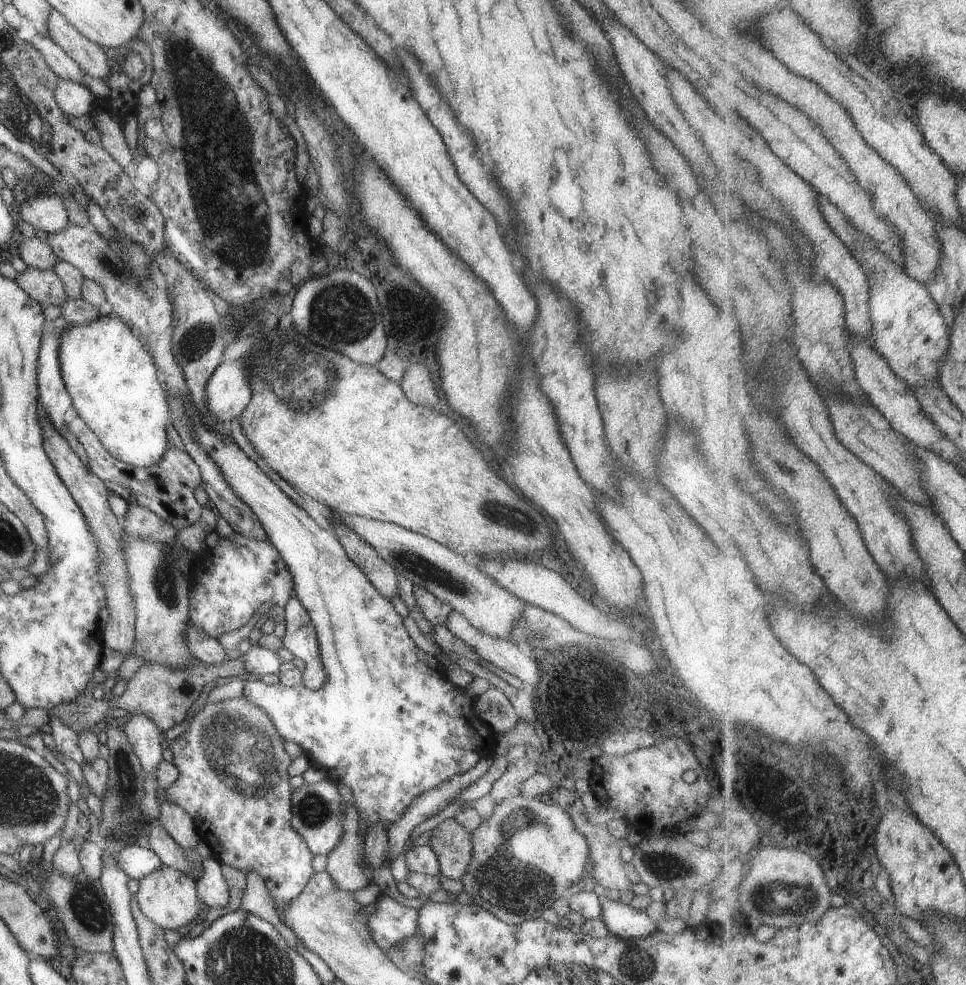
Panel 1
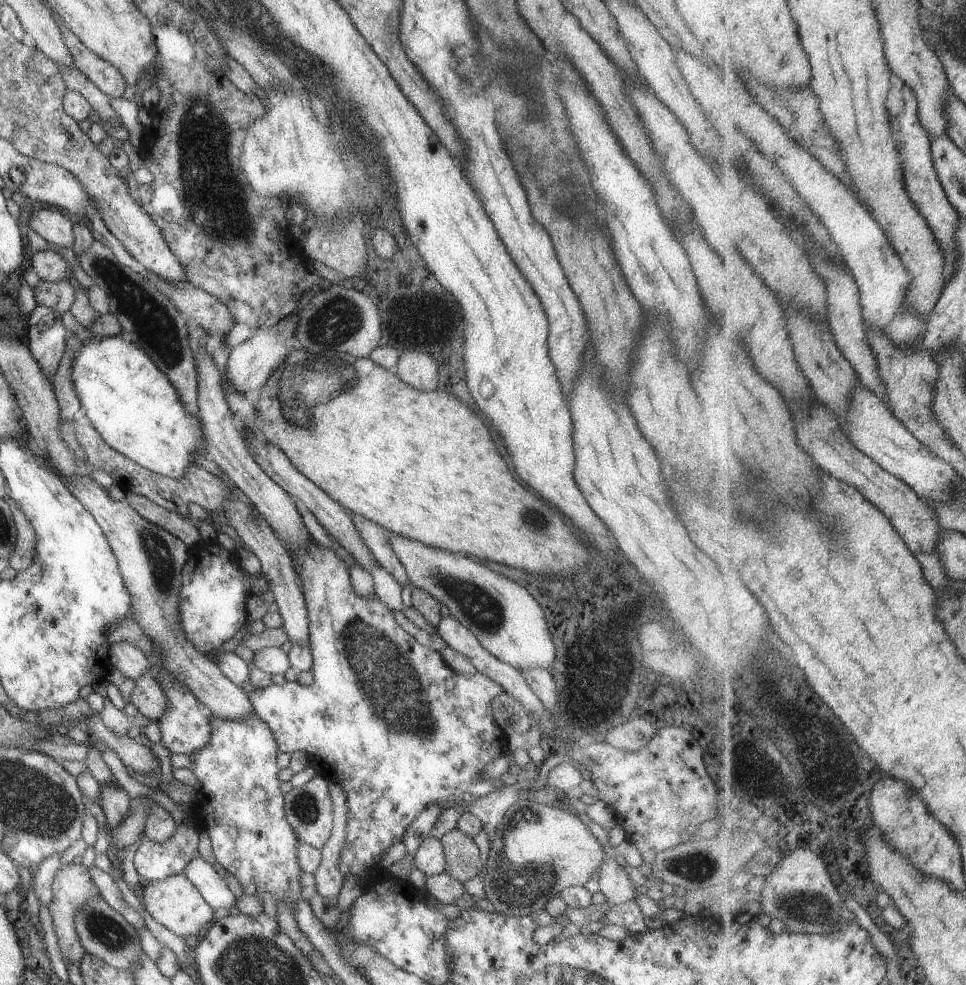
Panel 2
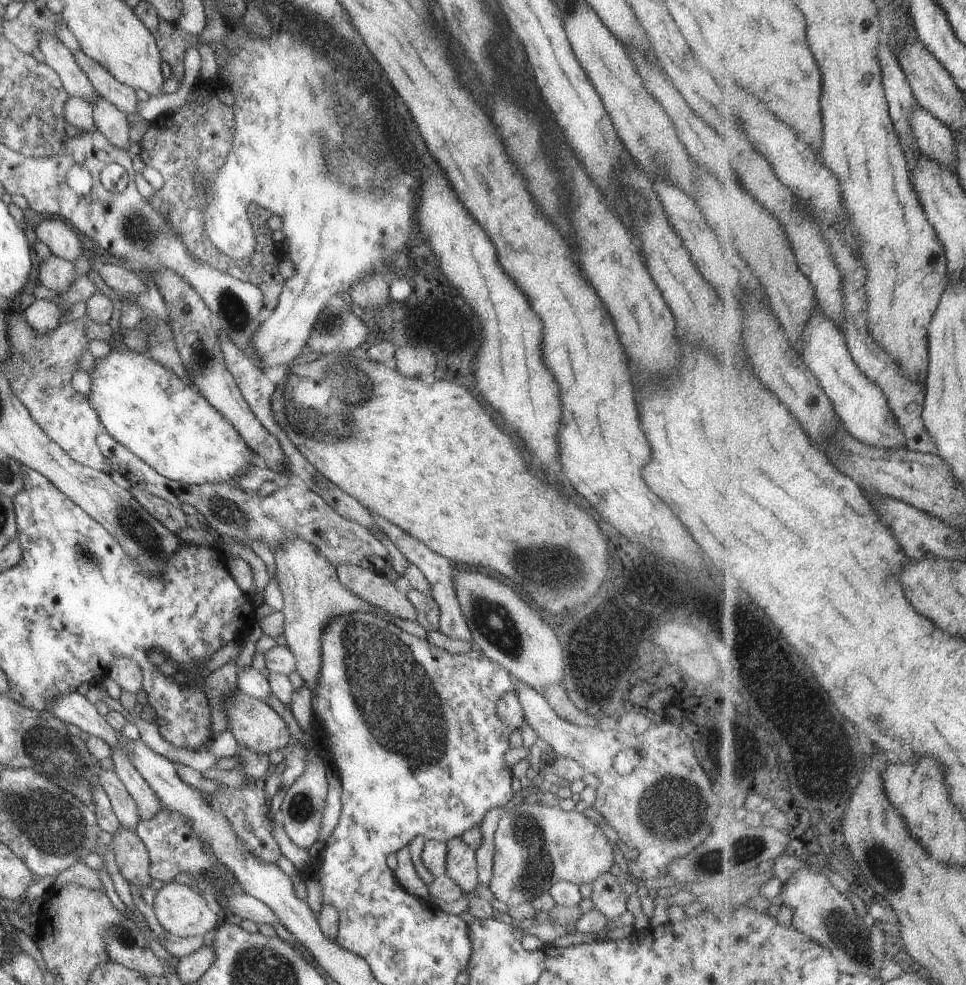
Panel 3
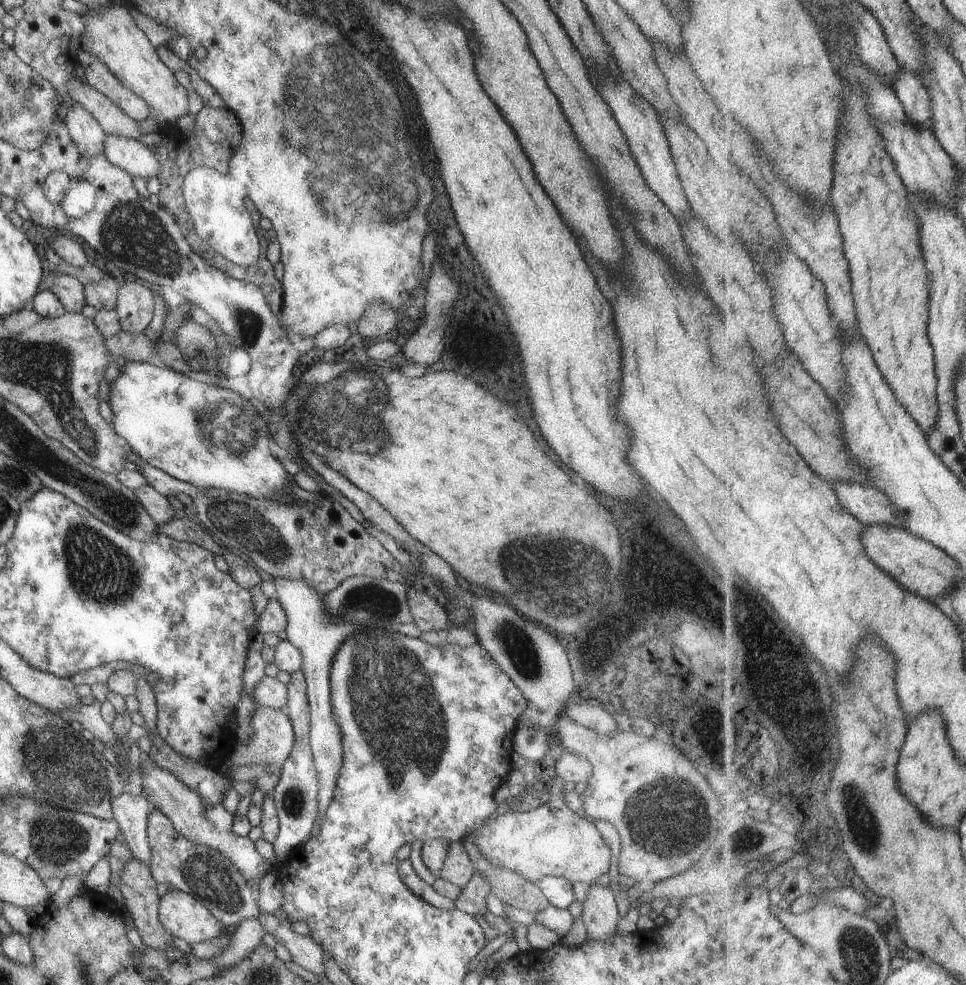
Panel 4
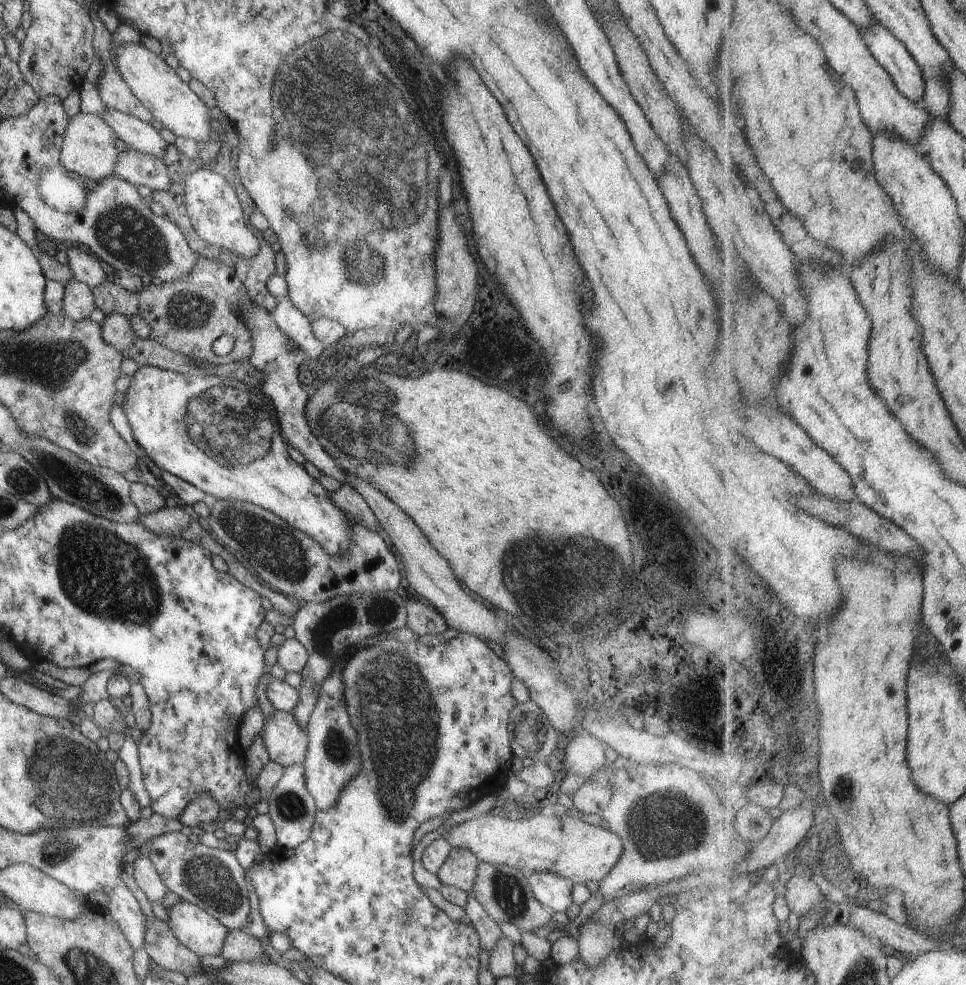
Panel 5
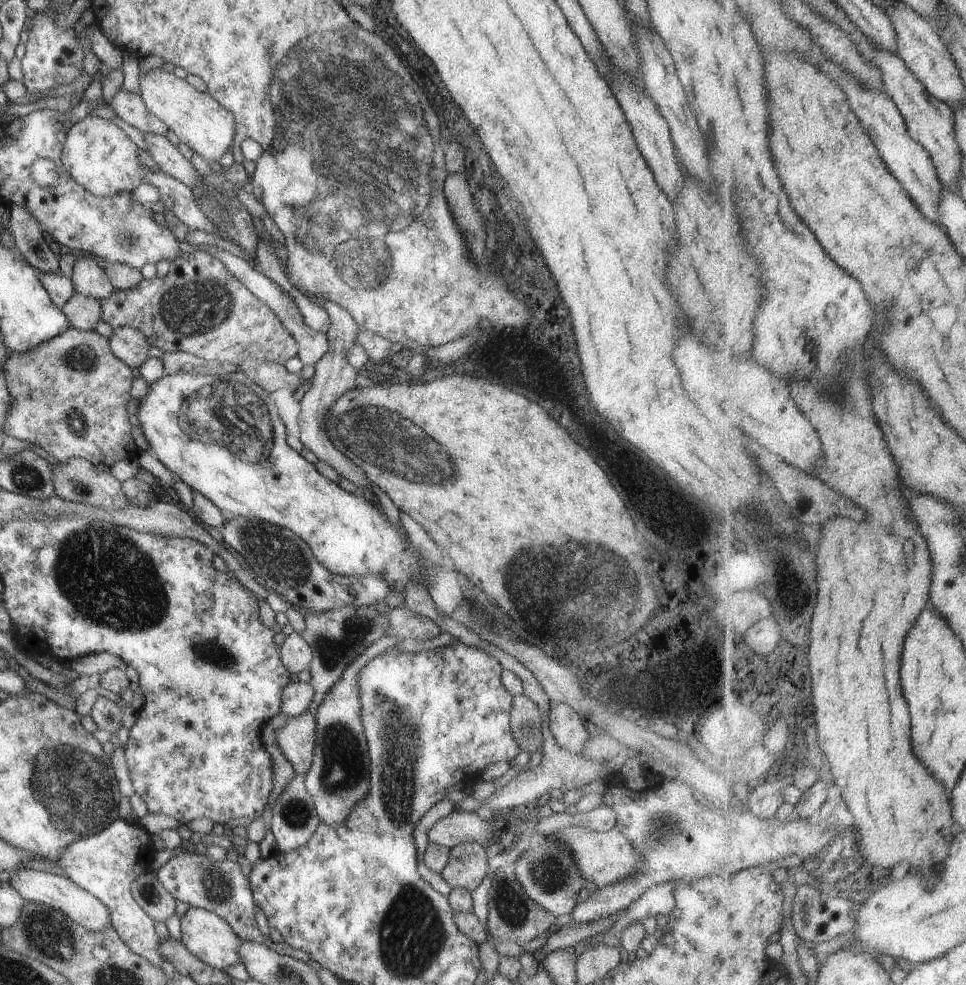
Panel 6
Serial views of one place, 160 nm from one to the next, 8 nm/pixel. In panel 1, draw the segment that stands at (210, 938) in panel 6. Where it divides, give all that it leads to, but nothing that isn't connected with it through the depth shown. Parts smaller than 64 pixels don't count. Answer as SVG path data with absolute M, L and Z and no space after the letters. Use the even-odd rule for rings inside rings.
M161 865L137 881L138 889L133 896L136 897L139 910L159 928L177 929L189 923L197 915L201 902L197 899L194 880L185 873Z

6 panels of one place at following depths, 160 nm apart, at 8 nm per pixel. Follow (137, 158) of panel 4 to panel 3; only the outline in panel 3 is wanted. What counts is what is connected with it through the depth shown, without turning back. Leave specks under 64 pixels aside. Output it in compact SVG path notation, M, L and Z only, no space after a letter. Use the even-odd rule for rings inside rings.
M99 96L90 103L94 129L99 131L113 146L129 152L131 143L127 138L129 125L125 120L126 114Z

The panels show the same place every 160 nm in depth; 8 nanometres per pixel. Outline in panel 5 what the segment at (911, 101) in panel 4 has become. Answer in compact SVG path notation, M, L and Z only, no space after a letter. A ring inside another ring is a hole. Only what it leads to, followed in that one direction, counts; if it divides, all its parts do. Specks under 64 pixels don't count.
M881 22L873 24L867 30L861 30L861 34L873 57L893 76L899 93L920 104L924 100L927 86L923 70L915 62L909 48Z

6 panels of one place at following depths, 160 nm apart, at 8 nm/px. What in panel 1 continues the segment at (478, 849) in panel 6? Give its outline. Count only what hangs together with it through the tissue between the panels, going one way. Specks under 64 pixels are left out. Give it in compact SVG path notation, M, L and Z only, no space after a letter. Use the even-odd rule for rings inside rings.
M453 817L443 820L429 832L427 845L436 854L440 874L460 880L472 851L470 834Z

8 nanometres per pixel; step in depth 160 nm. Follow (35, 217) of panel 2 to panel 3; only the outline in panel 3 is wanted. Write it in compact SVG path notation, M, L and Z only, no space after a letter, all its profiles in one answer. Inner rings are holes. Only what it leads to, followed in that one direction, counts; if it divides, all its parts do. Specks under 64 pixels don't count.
M50 217L41 220L34 233L49 248L51 255L74 262L82 252L79 235L61 219Z

